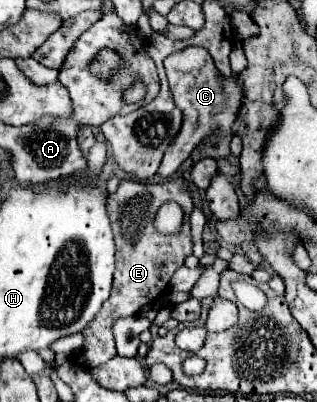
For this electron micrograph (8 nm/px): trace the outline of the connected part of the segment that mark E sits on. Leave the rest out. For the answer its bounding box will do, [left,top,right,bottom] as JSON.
[76,177,194,369]

